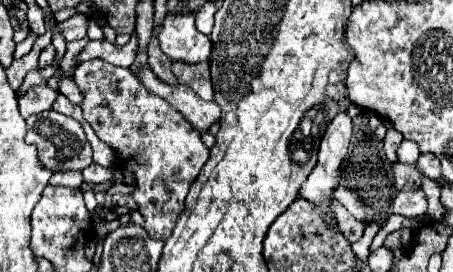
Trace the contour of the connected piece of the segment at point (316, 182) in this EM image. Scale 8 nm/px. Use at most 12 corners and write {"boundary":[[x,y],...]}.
{"boundary":[[341,112],[329,124],[313,172],[299,198],[319,208],[327,228],[341,164],[351,140],[351,118]]}

